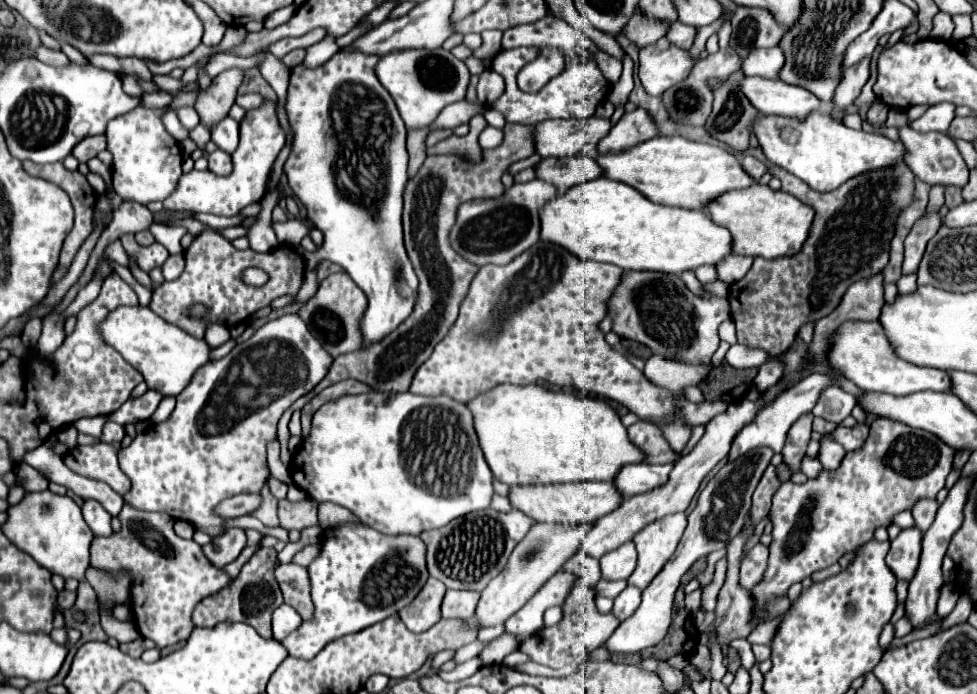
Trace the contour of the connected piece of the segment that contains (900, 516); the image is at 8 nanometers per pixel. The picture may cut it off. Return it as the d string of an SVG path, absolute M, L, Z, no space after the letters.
M910 510L898 512L894 518L892 518L892 524L900 526L901 529L912 528L914 526L914 518Z

